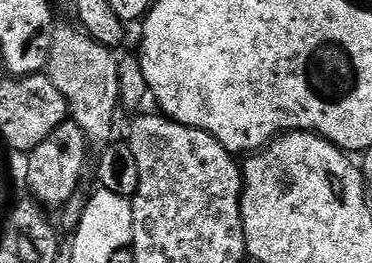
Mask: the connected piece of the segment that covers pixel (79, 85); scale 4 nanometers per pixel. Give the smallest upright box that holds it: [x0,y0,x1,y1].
[45,23,122,147]

